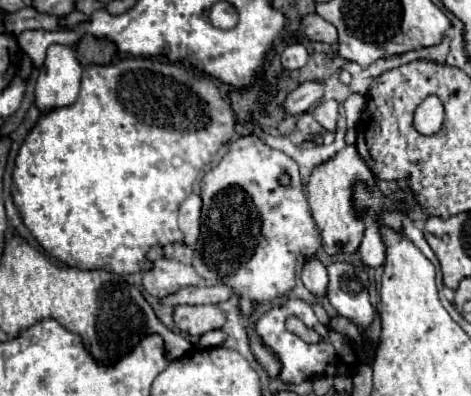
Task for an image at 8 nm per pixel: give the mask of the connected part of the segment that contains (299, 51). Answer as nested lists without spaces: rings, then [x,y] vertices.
[[[300,43],[288,45],[288,47],[284,49],[284,53],[282,53],[282,65],[284,65],[286,69],[290,69],[290,71],[302,69],[302,67],[308,63],[308,59],[310,59],[310,53],[308,53],[306,47],[300,45]]]

